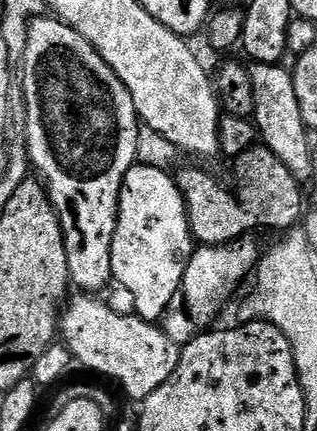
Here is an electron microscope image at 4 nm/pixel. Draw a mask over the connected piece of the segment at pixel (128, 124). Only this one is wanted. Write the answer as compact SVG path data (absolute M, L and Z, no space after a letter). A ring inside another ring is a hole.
M35 17L30 20L28 29L28 39L24 45L24 53L20 60L22 66L22 103L26 106L26 155L30 158L30 163L34 166L33 174L44 184L46 188L46 198L54 206L54 212L58 215L58 225L62 230L62 241L66 250L66 261L70 270L70 282L82 293L102 293L106 286L111 286L112 276L110 274L110 246L112 237L116 233L118 224L118 198L122 192L122 182L128 173L128 169L135 166L138 157L138 129L140 120L136 113L136 105L132 105L132 93L112 73L112 69L96 53L96 49L76 29L72 29L67 23L63 23L57 17Z

